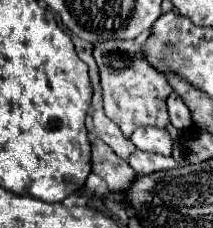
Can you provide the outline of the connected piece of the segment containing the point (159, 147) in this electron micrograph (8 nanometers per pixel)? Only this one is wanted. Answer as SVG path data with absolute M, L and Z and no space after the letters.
M139 127L131 135L131 141L137 149L141 151L151 151L159 155L171 155L173 151L173 141L165 129L157 127Z

